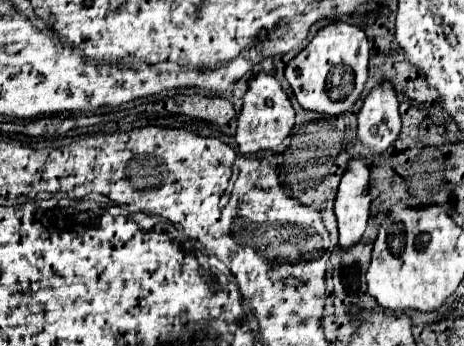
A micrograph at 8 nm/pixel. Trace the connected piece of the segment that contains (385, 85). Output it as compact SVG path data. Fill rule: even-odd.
M382 80L364 98L364 104L362 104L360 112L358 112L358 136L360 136L360 142L370 148L372 156L380 156L398 138L398 132L400 132L398 98L396 98L392 82L390 80Z

